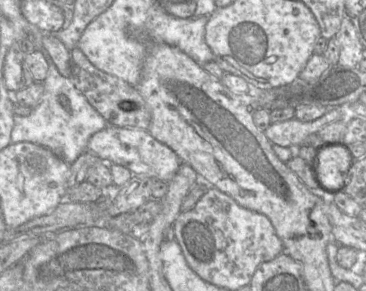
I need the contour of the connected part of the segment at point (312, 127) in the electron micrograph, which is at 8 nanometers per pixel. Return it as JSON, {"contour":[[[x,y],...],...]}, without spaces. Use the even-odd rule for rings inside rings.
{"contour":[[[334,107],[322,117],[311,121],[302,122],[295,118],[287,121],[271,123],[264,134],[272,144],[296,149],[303,145],[305,138],[318,133],[324,126],[341,120],[347,116],[347,108]]]}

